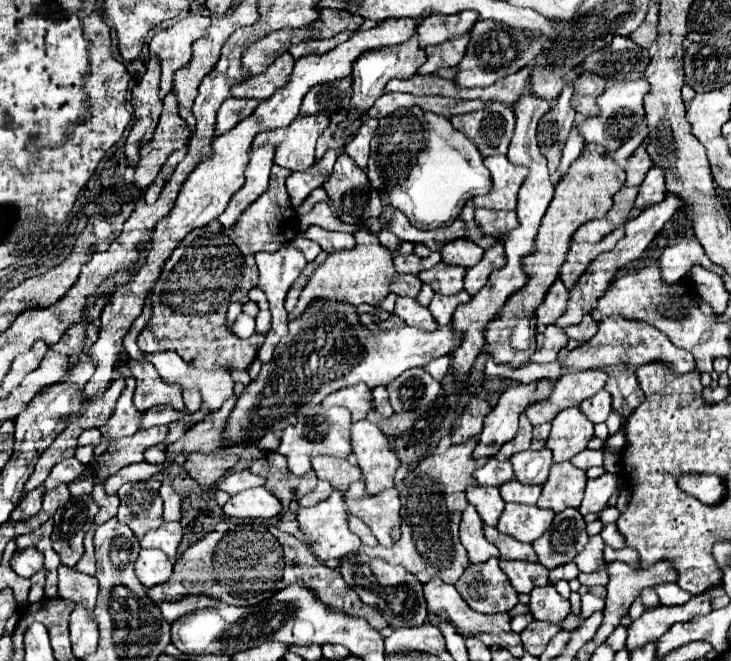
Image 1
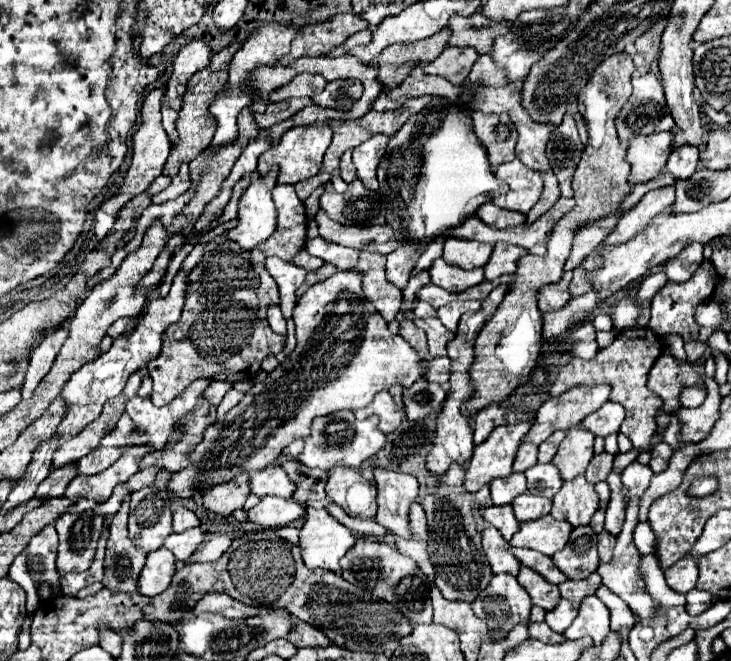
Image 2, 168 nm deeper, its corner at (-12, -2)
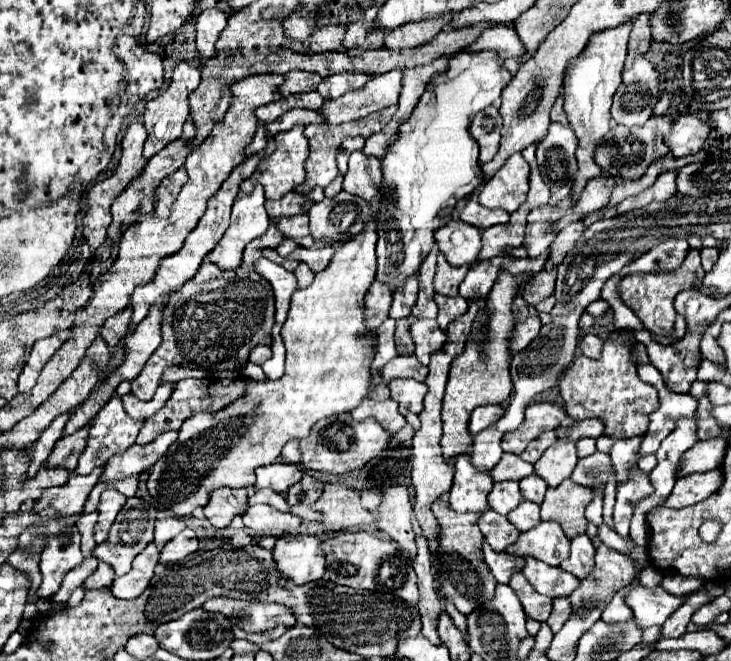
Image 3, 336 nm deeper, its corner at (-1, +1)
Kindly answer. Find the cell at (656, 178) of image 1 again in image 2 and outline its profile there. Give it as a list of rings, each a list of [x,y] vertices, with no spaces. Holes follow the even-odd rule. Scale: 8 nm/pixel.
[[[682,146],[670,154],[662,174],[670,174],[674,180],[684,180],[696,172],[696,166],[698,166],[698,150],[692,146]]]

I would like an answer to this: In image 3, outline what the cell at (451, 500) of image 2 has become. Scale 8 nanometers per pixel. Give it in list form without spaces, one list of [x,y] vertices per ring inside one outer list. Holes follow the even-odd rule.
[[[439,499],[433,505],[433,513],[441,525],[441,535],[439,535],[439,559],[441,559],[441,573],[437,577],[441,585],[441,593],[449,599],[455,601],[455,607],[463,613],[469,615],[477,607],[487,605],[493,599],[497,581],[489,573],[489,567],[483,561],[483,535],[477,527],[477,521],[481,515],[477,513],[457,513],[453,511],[445,499]]]

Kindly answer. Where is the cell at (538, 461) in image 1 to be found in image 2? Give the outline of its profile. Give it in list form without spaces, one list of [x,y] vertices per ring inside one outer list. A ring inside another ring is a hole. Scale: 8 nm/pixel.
[[[552,462],[536,464],[536,466],[528,468],[524,474],[528,478],[528,492],[536,494],[536,496],[552,498],[560,490],[560,486],[562,486],[560,470]]]

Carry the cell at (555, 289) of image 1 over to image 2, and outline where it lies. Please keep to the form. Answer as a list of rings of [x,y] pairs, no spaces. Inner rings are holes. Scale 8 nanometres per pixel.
[[[564,272],[562,280],[556,282],[556,284],[550,284],[546,288],[540,290],[540,296],[538,296],[538,306],[540,306],[540,312],[556,312],[560,308],[564,308],[570,300],[570,292],[568,292],[568,284],[572,280],[572,272]]]

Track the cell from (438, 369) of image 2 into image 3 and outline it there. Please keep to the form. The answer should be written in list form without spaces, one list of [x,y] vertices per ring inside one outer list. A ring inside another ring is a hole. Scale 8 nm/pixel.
[[[415,355],[395,357],[393,361],[389,361],[389,365],[385,365],[381,369],[381,379],[383,379],[383,383],[389,383],[395,377],[407,377],[407,379],[415,379],[415,381],[425,381],[427,367],[423,367],[417,361]]]

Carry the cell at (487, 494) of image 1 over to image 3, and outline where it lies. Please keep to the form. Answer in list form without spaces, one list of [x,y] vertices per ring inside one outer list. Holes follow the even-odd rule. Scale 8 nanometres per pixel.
[[[487,511],[481,515],[479,529],[485,541],[491,545],[491,549],[497,553],[505,553],[507,547],[513,545],[513,541],[517,541],[517,529],[507,521],[507,517],[495,511]]]

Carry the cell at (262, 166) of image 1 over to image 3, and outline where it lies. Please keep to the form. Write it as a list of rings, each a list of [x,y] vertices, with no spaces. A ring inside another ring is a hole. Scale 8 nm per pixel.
[[[257,185],[251,195],[239,195],[239,199],[233,205],[229,229],[205,261],[219,265],[223,271],[233,271],[241,267],[245,245],[261,237],[267,231],[267,227],[269,215],[265,211],[265,195],[261,185]]]

